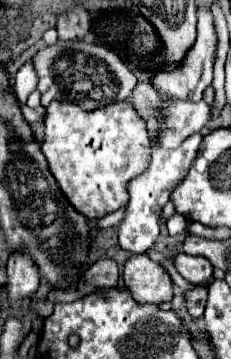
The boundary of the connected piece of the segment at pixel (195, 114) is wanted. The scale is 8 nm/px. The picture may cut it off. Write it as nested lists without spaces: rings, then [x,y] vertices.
[[[149,82],[137,84],[135,90],[133,90],[133,94],[127,98],[127,102],[145,120],[147,130],[149,130],[149,138],[151,138],[153,146],[159,146],[159,148],[177,148],[187,136],[191,136],[193,132],[199,132],[209,122],[209,118],[211,118],[211,106],[205,100],[201,100],[201,102],[189,102],[189,100],[165,98]]]

